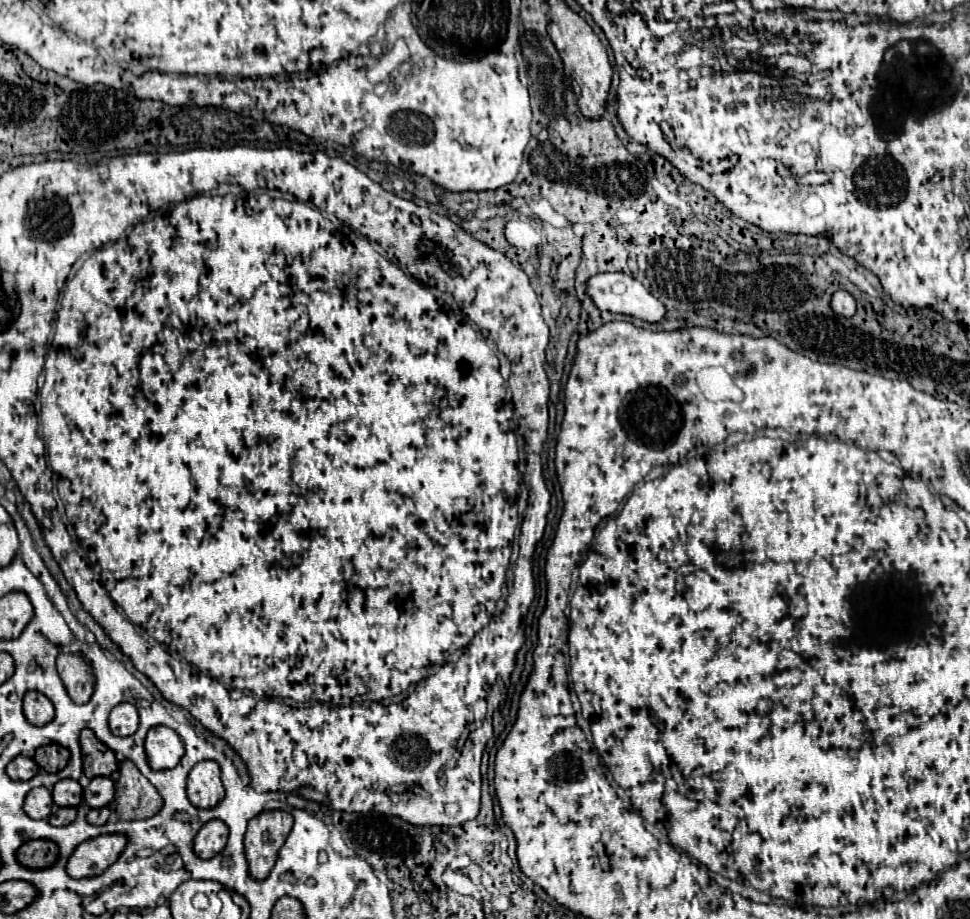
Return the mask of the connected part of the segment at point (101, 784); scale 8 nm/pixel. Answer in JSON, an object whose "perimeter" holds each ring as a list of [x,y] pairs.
{"perimeter":[[[96,777],[90,781],[90,785],[84,789],[84,801],[88,807],[108,807],[112,803],[114,795],[114,783],[108,777]]]}

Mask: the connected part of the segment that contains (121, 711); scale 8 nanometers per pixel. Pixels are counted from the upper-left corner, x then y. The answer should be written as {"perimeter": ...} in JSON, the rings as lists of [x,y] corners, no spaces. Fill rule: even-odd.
{"perimeter":[[[120,703],[110,711],[108,727],[114,735],[134,735],[138,727],[138,711],[132,703]]]}

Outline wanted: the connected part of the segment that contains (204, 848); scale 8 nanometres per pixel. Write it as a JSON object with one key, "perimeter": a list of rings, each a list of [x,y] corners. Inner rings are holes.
{"perimeter":[[[214,819],[202,825],[202,829],[198,831],[198,837],[194,837],[198,841],[194,841],[194,853],[200,859],[212,859],[214,855],[218,855],[228,841],[228,827]]]}

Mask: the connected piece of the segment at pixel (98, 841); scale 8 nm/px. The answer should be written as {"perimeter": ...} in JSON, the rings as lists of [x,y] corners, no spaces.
{"perimeter":[[[100,835],[80,843],[68,859],[66,873],[72,879],[96,877],[106,871],[126,845],[124,835]]]}

